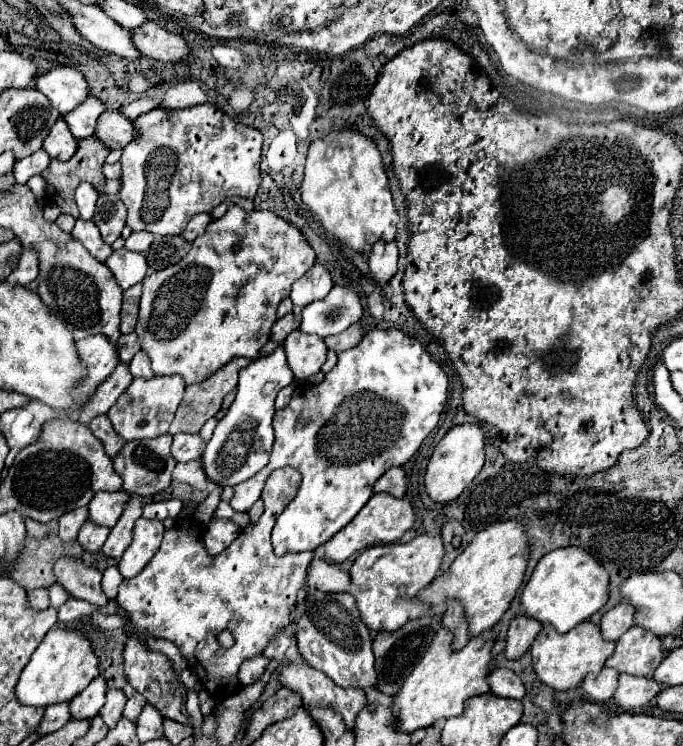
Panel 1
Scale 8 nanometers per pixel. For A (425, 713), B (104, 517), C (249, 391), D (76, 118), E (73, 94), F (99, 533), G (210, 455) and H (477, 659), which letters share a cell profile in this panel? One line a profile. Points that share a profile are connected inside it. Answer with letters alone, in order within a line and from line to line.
A H
B
C G
D
E
F

